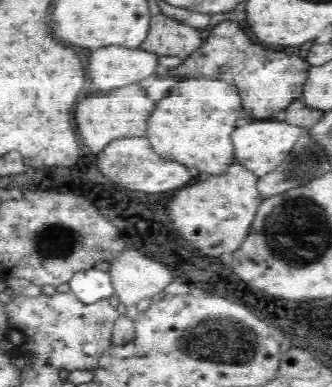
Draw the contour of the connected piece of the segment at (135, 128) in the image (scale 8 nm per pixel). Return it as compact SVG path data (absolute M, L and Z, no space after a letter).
M138 84L122 86L118 90L100 94L100 96L88 96L82 102L78 102L74 112L74 122L78 128L78 134L82 136L84 144L94 152L102 152L108 142L122 138L122 136L142 136L145 134L147 123L154 110L156 102L146 97L146 93L140 90Z

